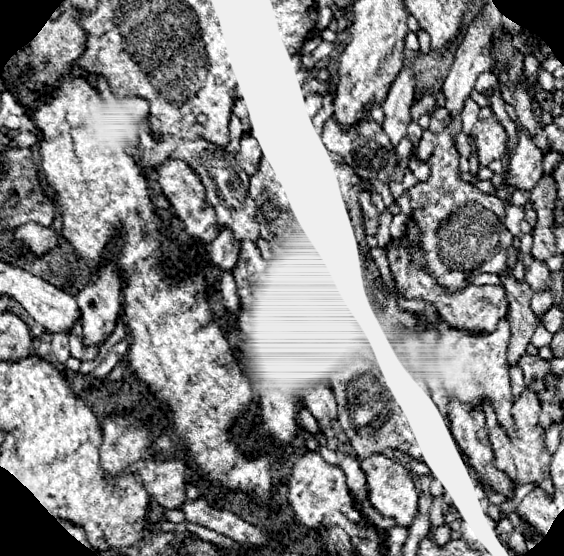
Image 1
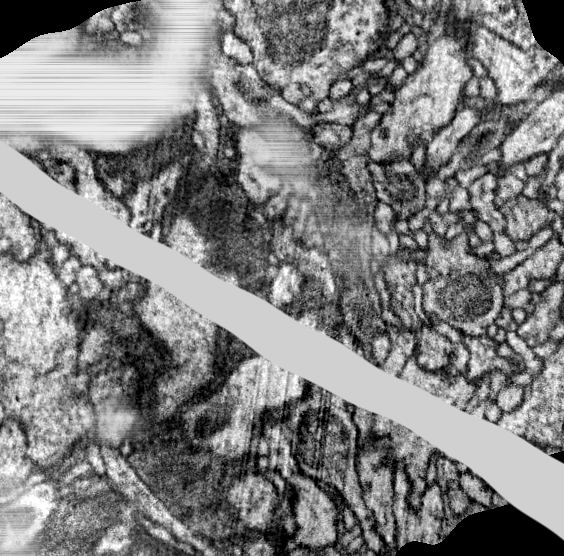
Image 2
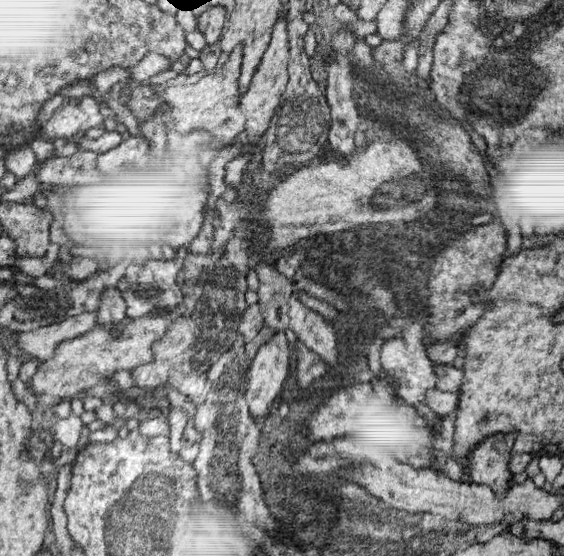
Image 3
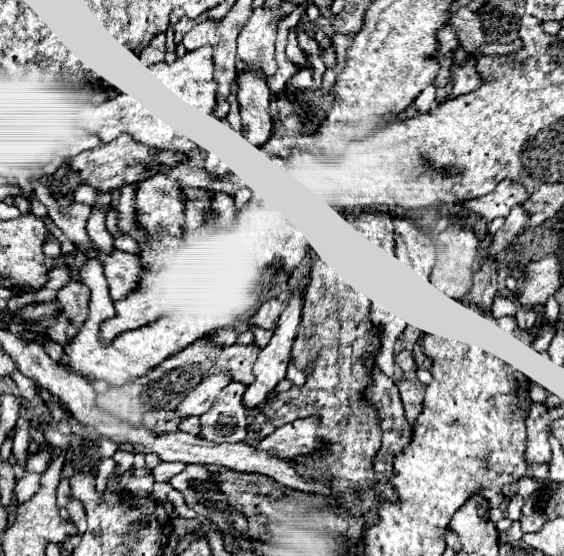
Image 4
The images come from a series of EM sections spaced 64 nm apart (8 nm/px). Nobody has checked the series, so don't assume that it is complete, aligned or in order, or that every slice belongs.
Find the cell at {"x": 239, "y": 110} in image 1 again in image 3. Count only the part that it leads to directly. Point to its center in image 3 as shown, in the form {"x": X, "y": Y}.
{"x": 158, "y": 426}

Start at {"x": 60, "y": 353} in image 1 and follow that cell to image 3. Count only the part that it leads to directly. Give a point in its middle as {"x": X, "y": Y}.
{"x": 450, "y": 379}

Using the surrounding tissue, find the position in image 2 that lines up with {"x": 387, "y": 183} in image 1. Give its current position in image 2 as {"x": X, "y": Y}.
{"x": 402, "y": 215}

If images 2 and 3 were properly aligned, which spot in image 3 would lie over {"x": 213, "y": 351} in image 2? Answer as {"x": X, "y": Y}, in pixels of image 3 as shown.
{"x": 357, "y": 249}

